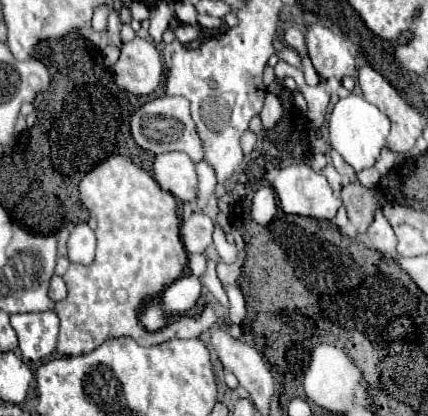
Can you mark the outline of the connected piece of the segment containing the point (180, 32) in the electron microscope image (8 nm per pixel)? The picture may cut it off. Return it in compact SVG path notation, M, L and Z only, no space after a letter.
M181 24L174 30L176 38L182 44L188 44L200 37L200 28L198 26L191 26Z

